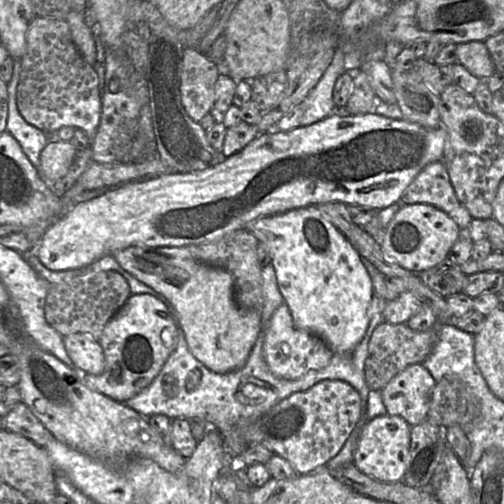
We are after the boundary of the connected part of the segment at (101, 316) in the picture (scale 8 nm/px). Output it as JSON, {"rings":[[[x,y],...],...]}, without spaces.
{"rings":[[[74,269],[74,272],[72,277],[50,284],[45,305],[46,320],[62,336],[84,333],[98,341],[106,324],[132,294],[129,284],[116,271]]]}

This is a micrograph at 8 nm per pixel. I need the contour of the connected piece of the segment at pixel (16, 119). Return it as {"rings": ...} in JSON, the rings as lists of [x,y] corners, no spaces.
{"rings":[[[22,59],[14,62],[14,70],[11,81],[8,83],[9,114],[7,131],[18,141],[24,153],[35,166],[40,167],[40,155],[53,134],[46,133],[29,124],[21,115],[18,106],[18,86],[22,68]]]}

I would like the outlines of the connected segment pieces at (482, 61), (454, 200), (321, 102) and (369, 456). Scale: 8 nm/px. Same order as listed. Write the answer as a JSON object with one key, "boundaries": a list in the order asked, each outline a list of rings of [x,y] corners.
{"boundaries":[[[[482,41],[457,44],[456,55],[457,61],[481,80],[486,80],[495,72],[489,51]]],[[[443,160],[426,165],[404,190],[400,203],[435,206],[445,212],[460,229],[467,229],[473,219],[459,202]]],[[[338,47],[330,65],[302,102],[304,114],[300,126],[311,125],[337,112],[333,89],[337,79],[346,71],[346,55]]],[[[377,416],[362,427],[353,463],[376,480],[395,483],[403,479],[410,461],[411,426],[400,416]]]]}

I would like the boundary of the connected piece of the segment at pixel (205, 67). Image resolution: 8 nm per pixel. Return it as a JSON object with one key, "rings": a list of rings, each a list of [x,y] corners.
{"rings":[[[197,47],[184,49],[180,75],[181,101],[195,122],[200,122],[213,110],[214,87],[218,75],[218,66],[206,53]]]}

